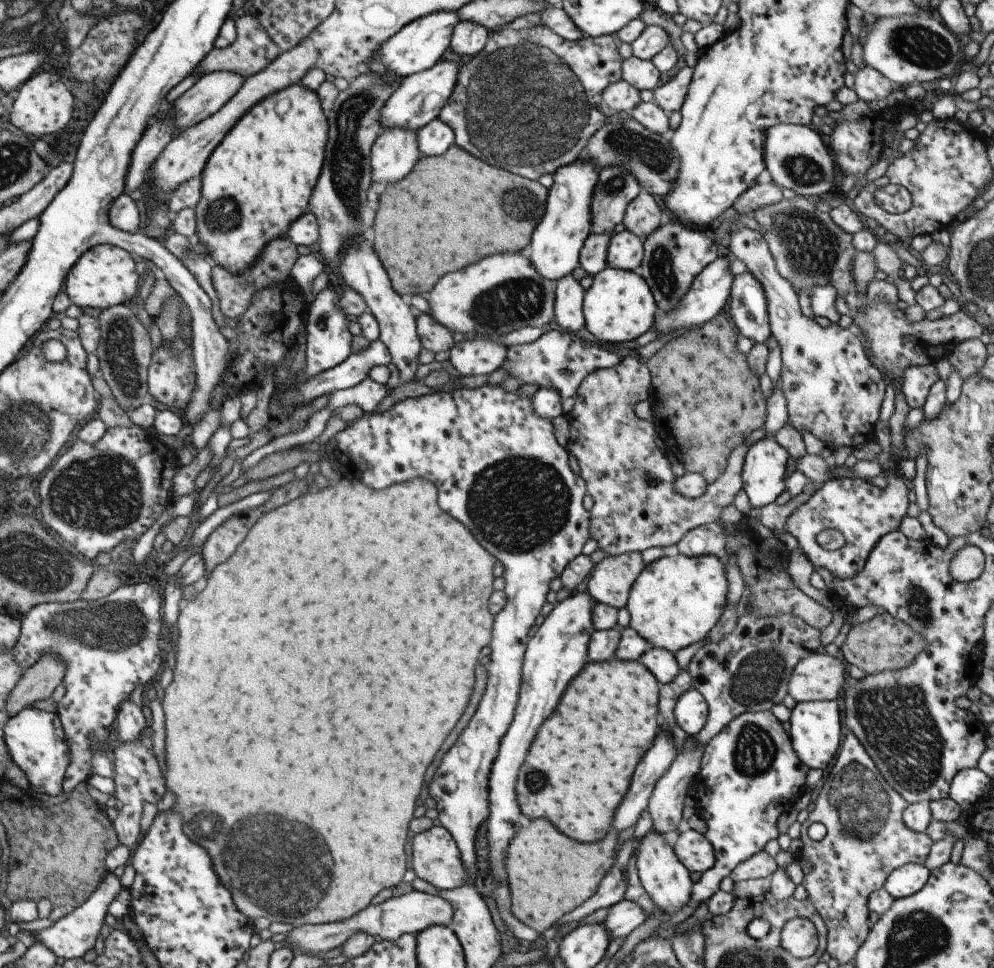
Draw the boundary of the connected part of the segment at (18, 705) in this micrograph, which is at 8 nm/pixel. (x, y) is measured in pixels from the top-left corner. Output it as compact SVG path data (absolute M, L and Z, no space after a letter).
M43 655L33 666L26 668L19 684L8 698L9 713L17 716L37 700L50 698L51 692L61 684L64 665L54 655Z

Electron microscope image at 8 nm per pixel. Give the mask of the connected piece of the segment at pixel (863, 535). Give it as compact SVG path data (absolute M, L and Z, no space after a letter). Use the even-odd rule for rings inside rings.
M882 468L881 475L887 481L885 488L871 486L865 480L857 477L839 476L824 482L818 486L817 490L805 502L795 507L785 519L784 530L797 540L798 547L804 552L813 568L821 566L821 568L828 570L833 578L850 579L863 568L867 555L871 552L875 543L884 534L897 530L899 522L902 522L906 516L905 510L907 510L907 504L909 504L907 500L908 487L901 481L901 476L896 474L895 468L892 470L884 470ZM823 529L839 531L844 536L843 546L834 551L823 550L816 543L816 534Z

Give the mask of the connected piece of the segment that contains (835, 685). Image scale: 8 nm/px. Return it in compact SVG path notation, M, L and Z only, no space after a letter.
M808 654L793 667L786 692L796 703L835 701L845 680L844 665L828 654Z

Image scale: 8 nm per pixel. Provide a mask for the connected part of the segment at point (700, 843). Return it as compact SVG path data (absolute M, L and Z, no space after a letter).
M692 829L679 834L672 849L677 860L689 872L699 874L699 872L705 872L714 865L714 848L711 843L704 834L697 833Z

